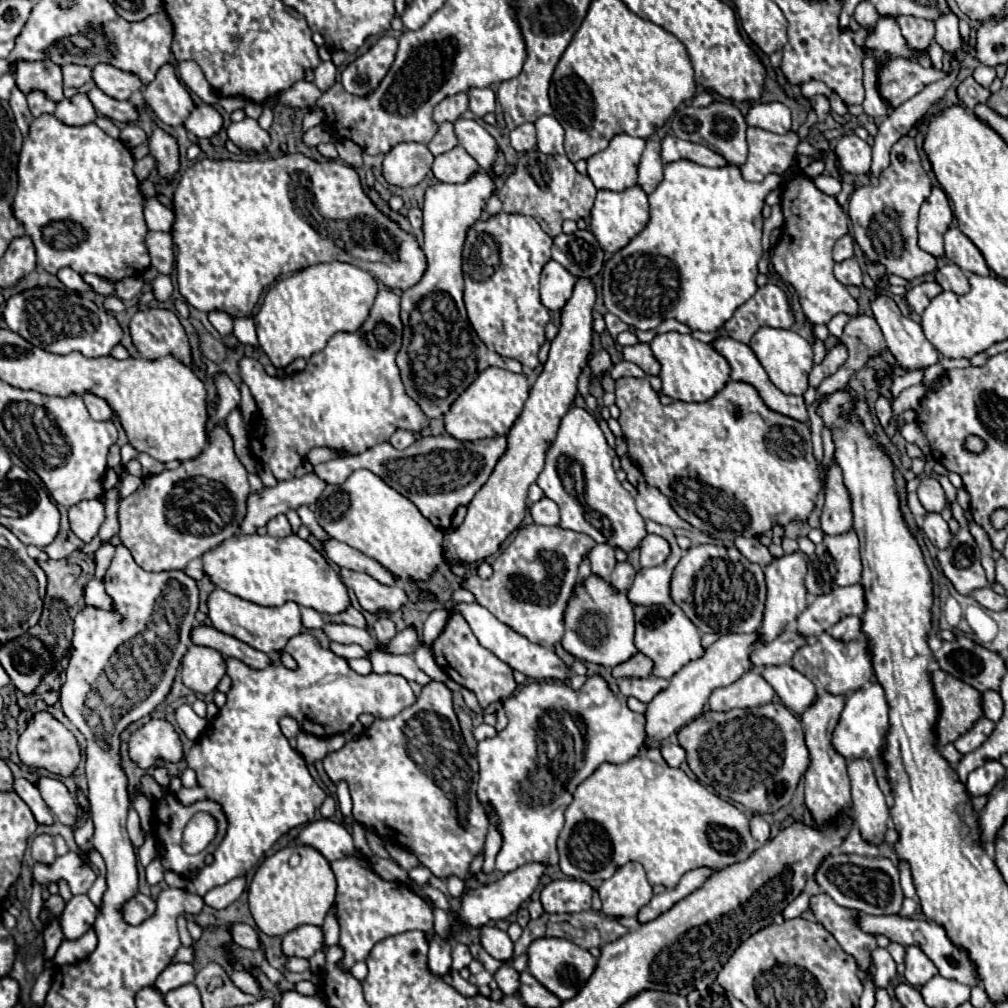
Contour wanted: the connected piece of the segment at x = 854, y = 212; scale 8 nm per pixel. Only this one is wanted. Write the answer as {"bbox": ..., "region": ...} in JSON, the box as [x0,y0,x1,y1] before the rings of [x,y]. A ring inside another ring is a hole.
{"bbox":[848,135,936,281],"region":[[[906,135],[892,145],[890,165],[878,175],[878,185],[858,187],[850,197],[848,215],[852,219],[854,237],[868,259],[874,259],[876,255],[876,259],[886,265],[888,275],[900,275],[910,281],[936,269],[936,259],[916,243],[918,209],[930,195],[930,189],[932,185],[922,169],[914,139]]]}

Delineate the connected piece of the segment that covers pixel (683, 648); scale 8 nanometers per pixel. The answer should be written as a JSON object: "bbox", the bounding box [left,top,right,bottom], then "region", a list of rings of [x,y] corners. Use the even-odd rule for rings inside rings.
{"bbox":[636,603,704,679],"region":[[[676,603],[666,605],[636,605],[636,647],[640,653],[654,661],[654,675],[670,679],[676,671],[680,671],[686,663],[696,661],[704,655],[700,629],[686,617],[686,613]]]}

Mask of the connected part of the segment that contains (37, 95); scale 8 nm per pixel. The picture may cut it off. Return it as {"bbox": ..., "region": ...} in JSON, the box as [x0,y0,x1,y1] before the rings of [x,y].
{"bbox":[26,89,56,117],"region":[[[34,89],[34,91],[30,91],[26,97],[28,97],[28,105],[30,105],[30,111],[32,111],[34,117],[44,115],[44,113],[54,113],[56,103],[50,101],[42,91],[36,91],[36,89]]]}

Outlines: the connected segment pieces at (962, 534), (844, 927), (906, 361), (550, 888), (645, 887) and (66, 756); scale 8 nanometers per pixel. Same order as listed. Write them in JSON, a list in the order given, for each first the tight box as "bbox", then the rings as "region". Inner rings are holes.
[{"bbox":[938,529,988,595],"region":[[[960,529],[954,535],[948,549],[938,551],[942,573],[950,579],[958,593],[970,595],[978,587],[988,587],[986,573],[980,565],[980,551],[968,529]]]},{"bbox":[810,893,876,969],"region":[[[824,893],[814,895],[810,899],[810,909],[816,915],[816,919],[836,937],[836,941],[842,945],[842,949],[856,959],[858,967],[868,969],[870,951],[876,947],[876,937],[858,931],[854,919],[850,919],[850,915],[856,915],[856,911],[838,907]]]},{"bbox":[872,295,936,371],"region":[[[878,295],[872,301],[874,319],[880,325],[888,349],[894,353],[896,363],[906,371],[918,369],[918,363],[930,363],[936,359],[934,345],[926,339],[922,325],[914,319],[902,315],[894,299],[888,295]]]},{"bbox":[540,879,592,913],"region":[[[578,879],[552,881],[542,889],[540,901],[546,913],[580,913],[592,905],[592,887]]]},{"bbox":[598,863,652,917],"region":[[[626,863],[598,887],[602,913],[612,917],[634,917],[640,907],[650,903],[652,885],[640,863]]]},{"bbox":[18,713,80,777],"region":[[[38,713],[34,715],[34,719],[28,723],[26,731],[20,735],[20,741],[18,741],[18,753],[20,753],[20,761],[24,765],[30,765],[30,767],[44,767],[48,769],[50,773],[56,773],[56,775],[64,775],[68,777],[78,761],[80,761],[80,747],[78,747],[78,741],[74,739],[74,735],[60,723],[56,721],[50,713]]]}]

